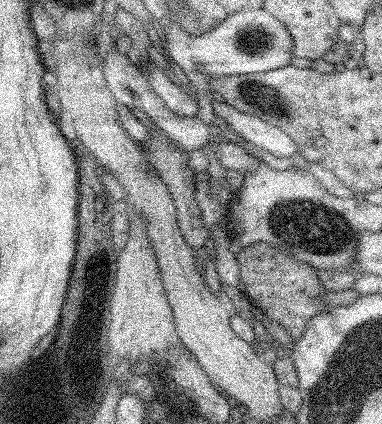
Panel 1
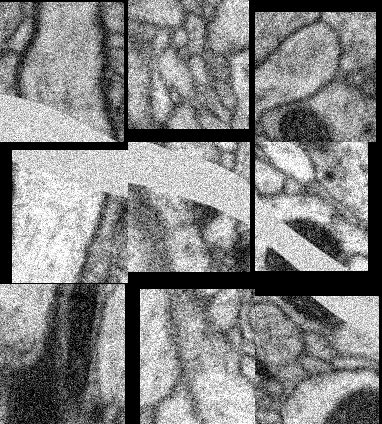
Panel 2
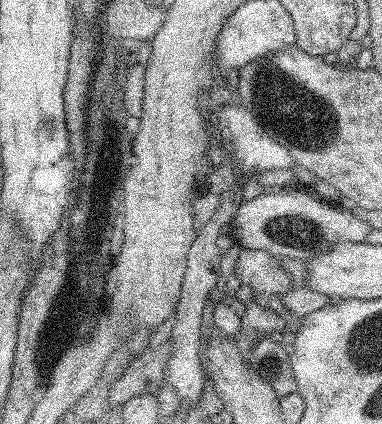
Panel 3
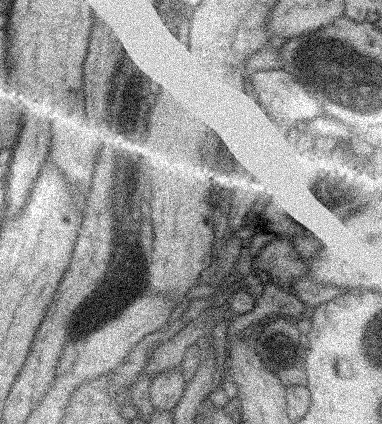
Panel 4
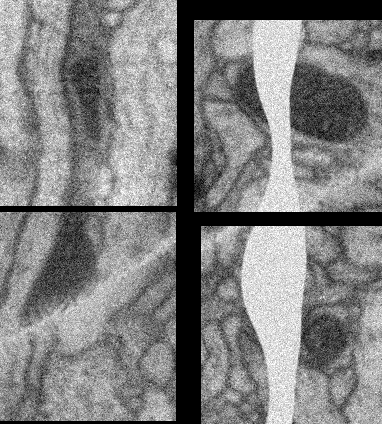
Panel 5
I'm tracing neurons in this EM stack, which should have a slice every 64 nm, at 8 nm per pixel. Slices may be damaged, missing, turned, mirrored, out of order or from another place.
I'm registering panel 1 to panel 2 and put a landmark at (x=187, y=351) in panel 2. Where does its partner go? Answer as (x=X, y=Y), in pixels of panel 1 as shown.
(x=177, y=297)

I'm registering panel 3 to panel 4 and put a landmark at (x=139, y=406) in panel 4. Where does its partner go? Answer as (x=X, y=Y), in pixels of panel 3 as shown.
(x=117, y=423)

